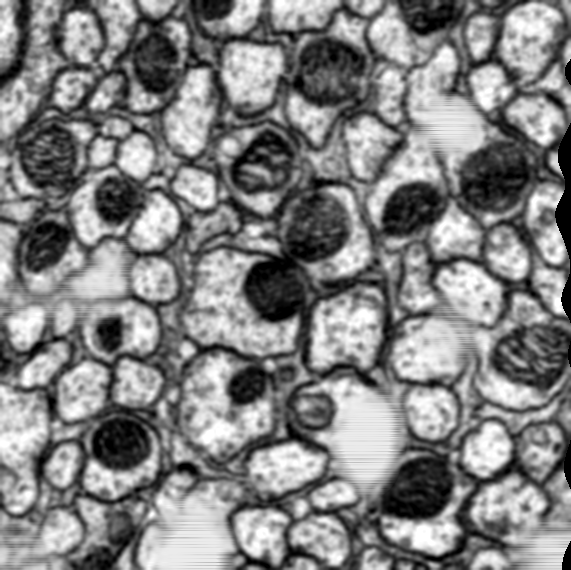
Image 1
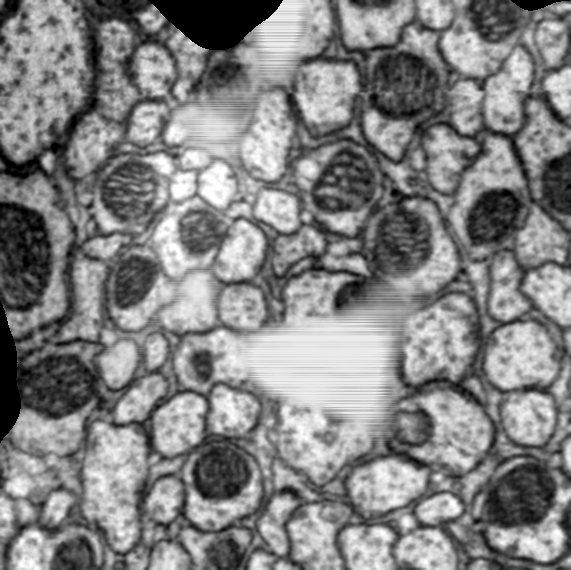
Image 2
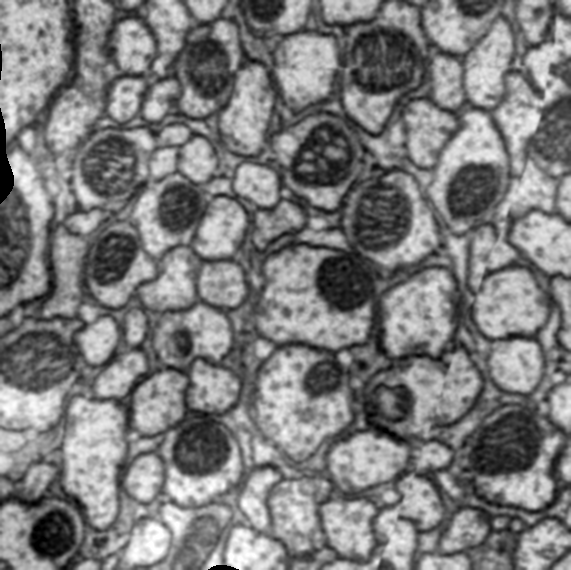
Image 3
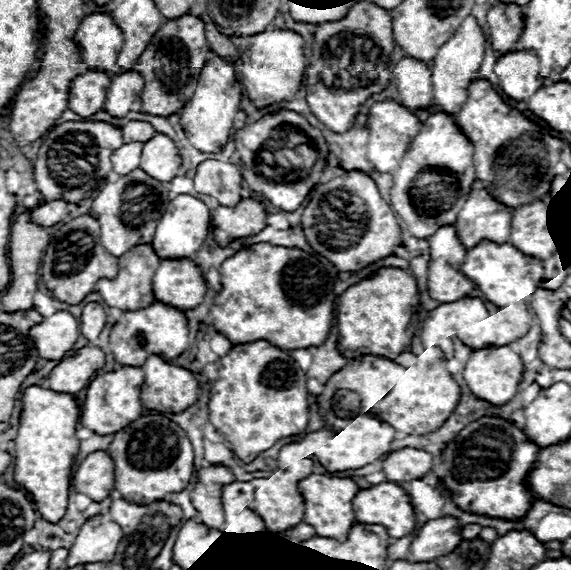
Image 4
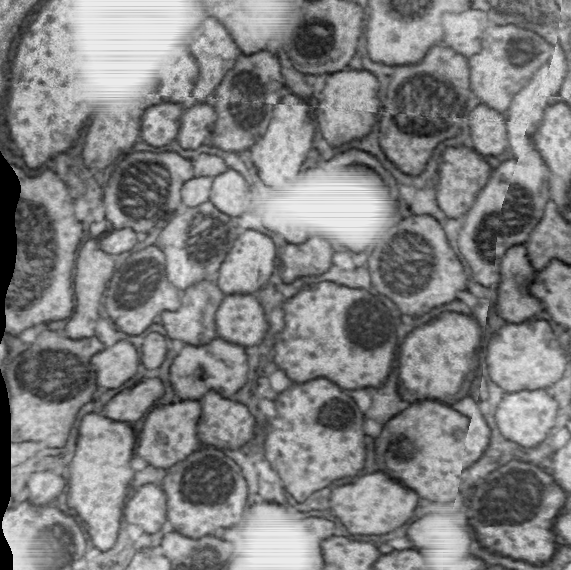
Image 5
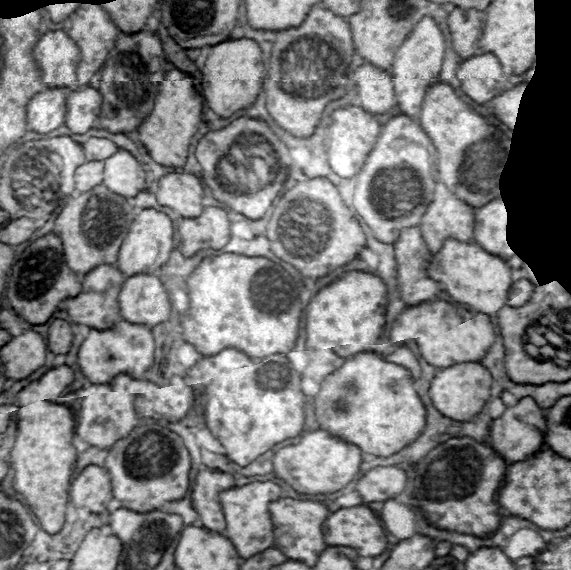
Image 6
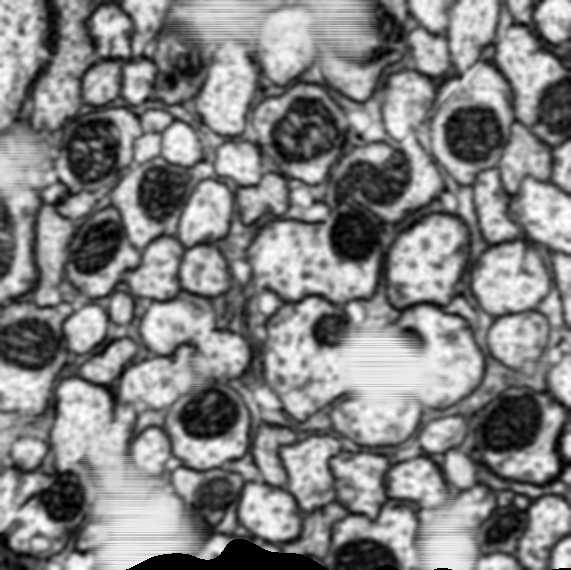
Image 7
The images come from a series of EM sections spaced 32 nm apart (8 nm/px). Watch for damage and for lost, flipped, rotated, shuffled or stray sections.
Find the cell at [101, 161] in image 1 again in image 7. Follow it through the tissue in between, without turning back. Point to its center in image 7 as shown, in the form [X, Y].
[147, 149]

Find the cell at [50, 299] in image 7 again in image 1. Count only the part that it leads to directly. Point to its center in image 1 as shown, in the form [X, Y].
[1, 240]

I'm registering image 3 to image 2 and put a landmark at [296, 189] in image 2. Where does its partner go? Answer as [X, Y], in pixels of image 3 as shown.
[276, 165]

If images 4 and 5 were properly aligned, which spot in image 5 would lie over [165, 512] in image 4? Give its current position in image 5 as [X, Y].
[216, 547]

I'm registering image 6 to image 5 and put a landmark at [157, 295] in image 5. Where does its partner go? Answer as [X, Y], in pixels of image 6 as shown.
[58, 281]

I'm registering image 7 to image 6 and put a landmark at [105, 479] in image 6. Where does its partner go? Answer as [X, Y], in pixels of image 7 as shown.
[164, 438]

